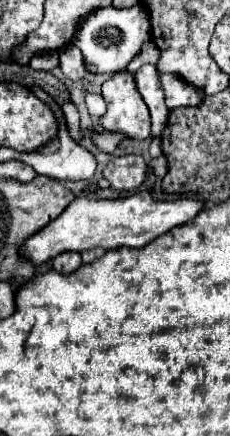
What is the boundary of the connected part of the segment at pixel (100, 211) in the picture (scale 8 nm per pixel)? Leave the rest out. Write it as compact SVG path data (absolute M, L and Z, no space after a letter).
M144 190L140 193L135 193L135 195L123 197L123 199L85 199L85 197L79 197L55 221L51 221L51 225L47 225L39 233L35 233L35 237L27 239L27 245L23 245L21 253L23 253L23 257L33 261L35 265L41 265L41 263L53 259L55 255L65 253L65 251L79 251L81 253L85 249L93 249L93 247L103 247L103 249L145 247L147 243L151 243L159 235L171 231L171 227L179 227L179 225L189 223L203 209L203 201L197 201L197 199L155 201L151 194L151 190Z

